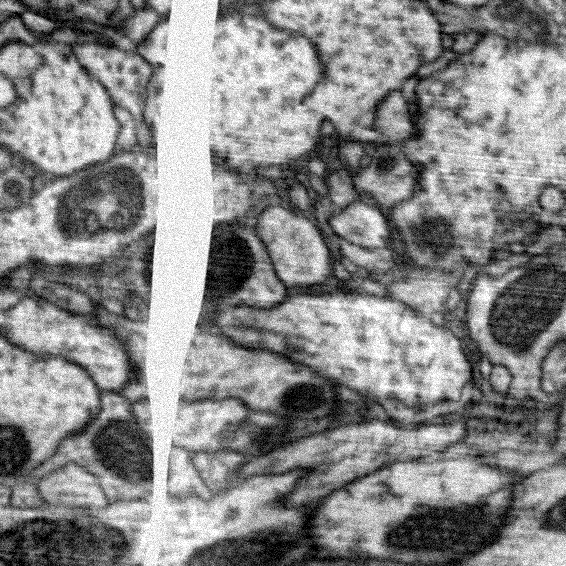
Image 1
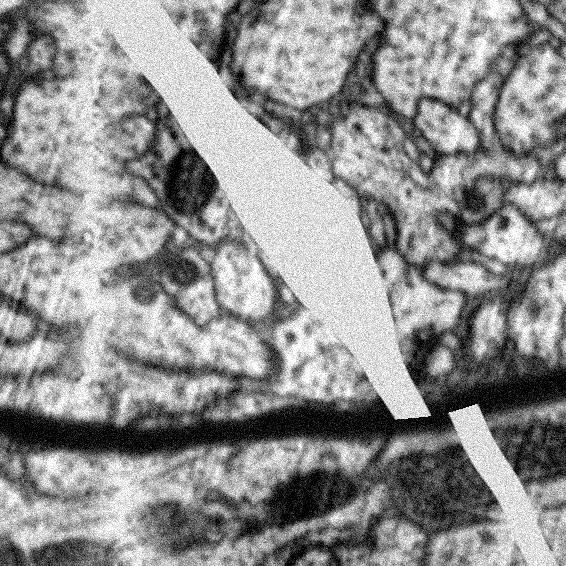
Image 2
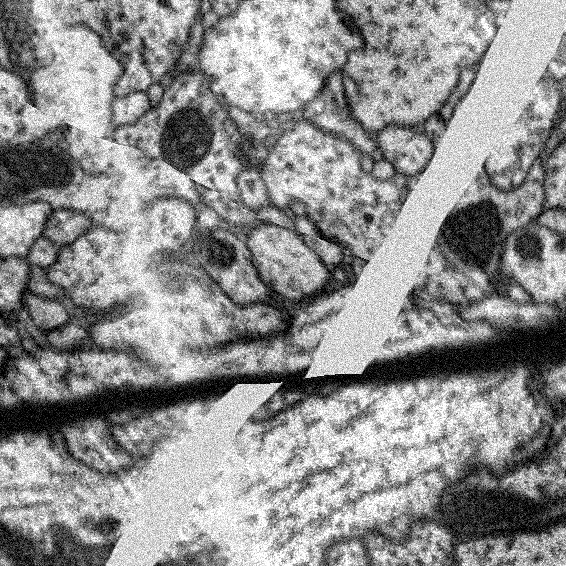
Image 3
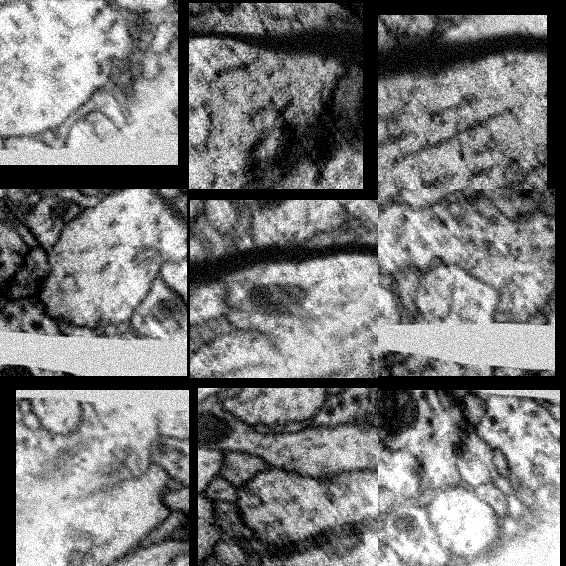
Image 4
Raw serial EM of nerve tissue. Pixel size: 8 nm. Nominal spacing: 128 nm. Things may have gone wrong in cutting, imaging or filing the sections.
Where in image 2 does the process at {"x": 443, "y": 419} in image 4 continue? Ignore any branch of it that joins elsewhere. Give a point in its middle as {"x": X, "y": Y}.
{"x": 196, "y": 188}

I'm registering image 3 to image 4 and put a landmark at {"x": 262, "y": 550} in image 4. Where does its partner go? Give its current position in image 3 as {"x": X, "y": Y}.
{"x": 85, "y": 310}

